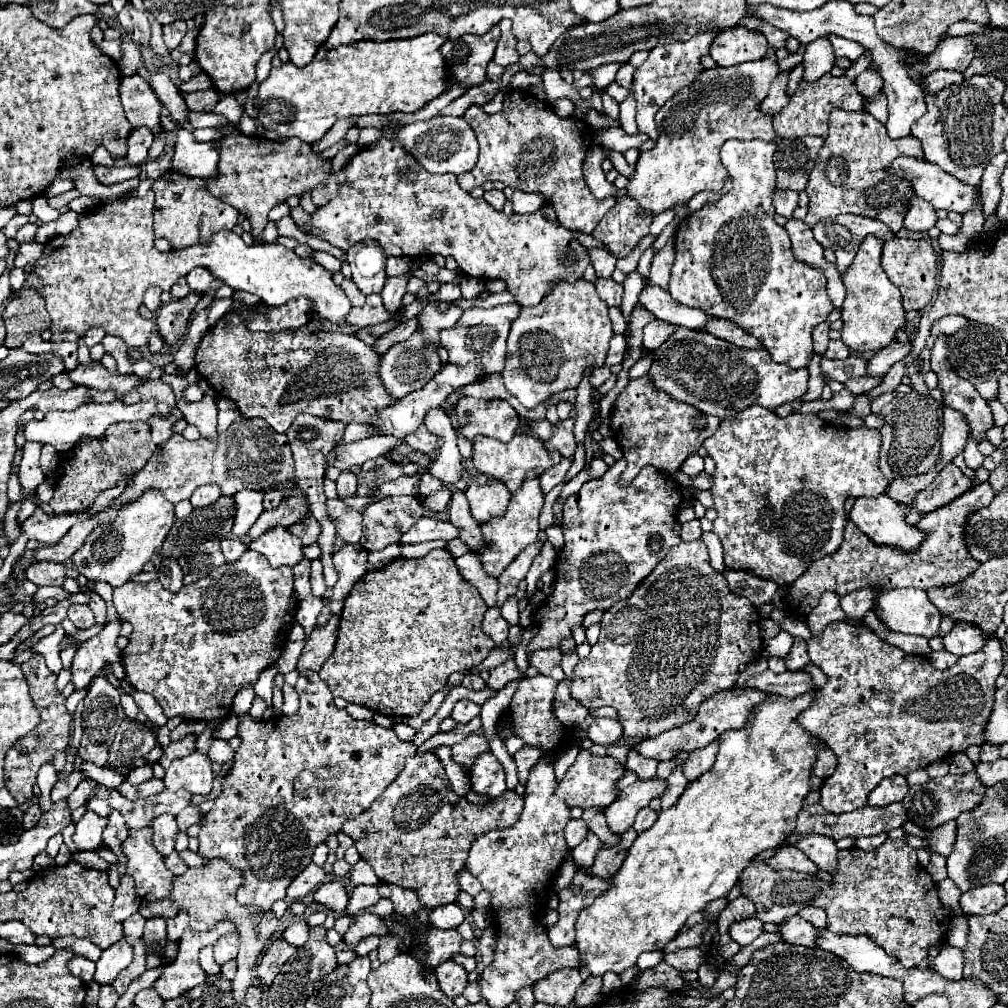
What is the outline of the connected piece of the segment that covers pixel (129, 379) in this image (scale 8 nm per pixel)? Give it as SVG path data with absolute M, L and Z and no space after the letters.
M90 362L90 364L80 364L76 370L70 372L70 378L80 384L97 390L116 390L118 398L122 398L126 392L138 386L140 378L134 374L117 374L109 372L100 362Z

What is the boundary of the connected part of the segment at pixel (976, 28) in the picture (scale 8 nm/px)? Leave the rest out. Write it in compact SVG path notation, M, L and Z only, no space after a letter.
M958 21L954 26L950 26L948 36L966 36L969 34L983 35L987 28L970 21Z

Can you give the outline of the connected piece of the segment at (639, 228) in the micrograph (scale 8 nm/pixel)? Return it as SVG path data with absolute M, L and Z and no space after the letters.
M622 196L618 198L618 204L602 218L592 236L606 244L616 258L624 258L650 232L652 218L654 216L638 216L638 202Z

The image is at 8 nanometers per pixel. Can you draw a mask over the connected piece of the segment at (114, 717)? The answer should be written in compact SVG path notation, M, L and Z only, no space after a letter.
M96 678L90 688L88 694L84 698L84 712L82 712L82 740L78 746L78 756L84 762L92 762L96 766L108 766L108 752L110 752L110 744L118 732L120 722L124 720L124 710L120 706L120 694L118 690L106 680L106 678Z

